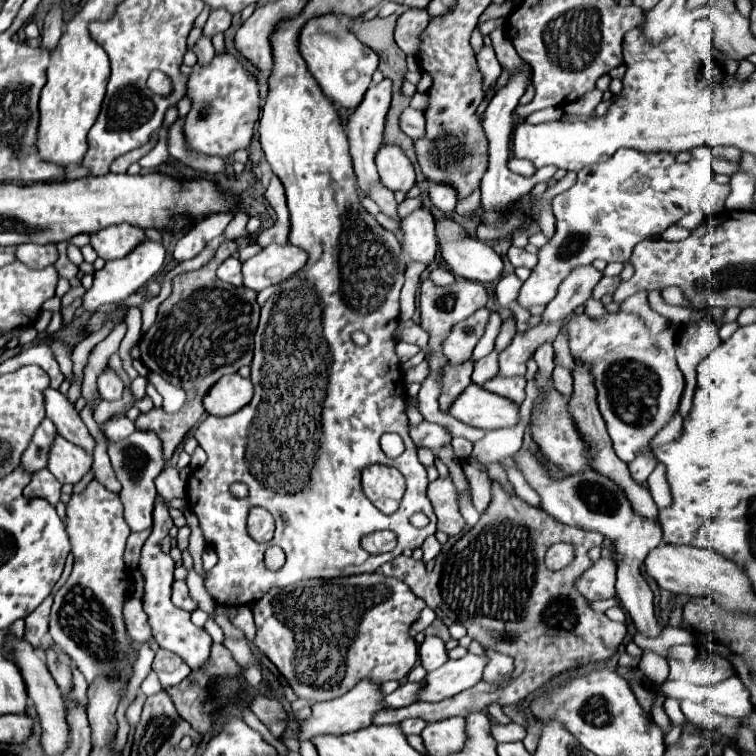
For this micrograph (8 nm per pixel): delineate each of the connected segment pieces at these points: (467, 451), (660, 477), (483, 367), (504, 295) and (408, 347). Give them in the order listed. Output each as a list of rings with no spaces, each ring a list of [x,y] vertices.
[[[453,438],[453,440],[451,440],[451,446],[453,446],[457,458],[469,458],[469,456],[471,456],[473,446],[471,446],[469,440],[465,440],[465,438]]]
[[[657,460],[655,470],[651,472],[647,484],[649,484],[649,492],[651,492],[653,500],[655,500],[655,504],[659,508],[667,508],[671,504],[671,490],[669,490],[667,478],[665,478],[665,466],[659,460]]]
[[[491,352],[489,356],[485,356],[485,358],[481,358],[481,360],[475,362],[475,370],[473,370],[473,376],[471,376],[471,380],[473,380],[475,384],[483,386],[489,378],[497,376],[497,372],[499,372],[497,356],[499,356],[497,352]]]
[[[515,273],[502,277],[495,289],[497,302],[504,307],[508,305],[519,295],[519,290],[523,284]]]
[[[399,342],[397,344],[397,356],[399,356],[399,362],[407,362],[409,358],[413,358],[421,348],[417,344],[407,344],[407,342]]]

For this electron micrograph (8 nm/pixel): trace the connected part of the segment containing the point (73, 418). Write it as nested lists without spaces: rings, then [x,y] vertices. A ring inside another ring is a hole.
[[[49,388],[45,390],[45,406],[47,406],[47,418],[53,420],[57,434],[73,442],[75,446],[85,448],[85,452],[91,454],[95,448],[95,438],[89,434],[87,426],[83,424],[79,412],[69,402],[69,398],[59,390]]]

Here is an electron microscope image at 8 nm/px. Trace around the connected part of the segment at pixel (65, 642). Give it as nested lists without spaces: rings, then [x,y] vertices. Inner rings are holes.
[[[95,480],[89,482],[81,494],[73,494],[67,504],[67,534],[75,564],[69,580],[55,594],[49,634],[55,644],[71,656],[87,684],[97,678],[123,680],[125,684],[119,690],[119,698],[125,700],[137,660],[137,648],[129,638],[123,620],[123,604],[129,598],[131,586],[131,570],[123,562],[123,550],[131,530],[123,520],[119,494],[109,492]]]

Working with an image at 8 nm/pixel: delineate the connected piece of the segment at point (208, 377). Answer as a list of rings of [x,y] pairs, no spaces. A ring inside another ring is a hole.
[[[227,240],[221,244],[221,248],[217,250],[215,258],[205,264],[199,270],[193,272],[181,272],[173,278],[173,292],[171,296],[161,302],[159,312],[157,312],[157,320],[155,324],[141,336],[139,340],[139,350],[141,350],[141,360],[143,364],[149,368],[149,372],[161,374],[165,380],[169,380],[175,386],[183,386],[185,390],[195,388],[197,396],[191,404],[185,404],[185,408],[181,408],[175,414],[165,414],[163,410],[151,410],[149,414],[143,414],[135,420],[135,428],[137,430],[147,430],[147,432],[155,432],[161,438],[163,444],[163,454],[165,460],[171,458],[171,454],[175,452],[175,448],[179,446],[179,442],[183,440],[183,436],[199,422],[203,410],[203,396],[209,392],[209,388],[225,374],[235,374],[241,366],[251,364],[253,360],[253,334],[257,330],[257,322],[259,322],[259,304],[257,304],[257,292],[253,290],[239,290],[231,284],[225,284],[217,278],[217,268],[223,260],[227,260],[229,256],[233,256],[237,252],[237,242],[235,240]]]

